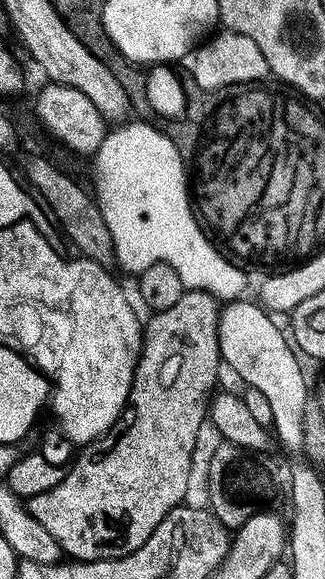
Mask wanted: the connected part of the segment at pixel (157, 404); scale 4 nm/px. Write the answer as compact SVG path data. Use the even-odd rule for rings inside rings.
M185 290L182 301L155 312L143 328L144 346L140 348L128 404L116 424L81 450L84 452L73 461L72 468L65 470L62 481L54 489L26 500L34 521L58 541L65 556L82 563L126 557L144 544L174 508L185 502L184 494L192 479L196 438L200 426L209 418L212 386L222 368L218 333L221 310L221 300L209 291Z

